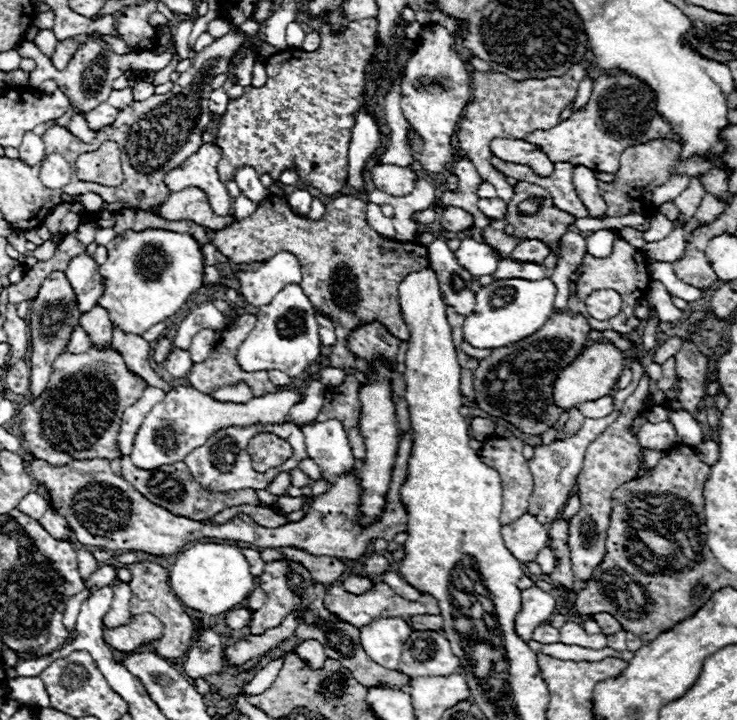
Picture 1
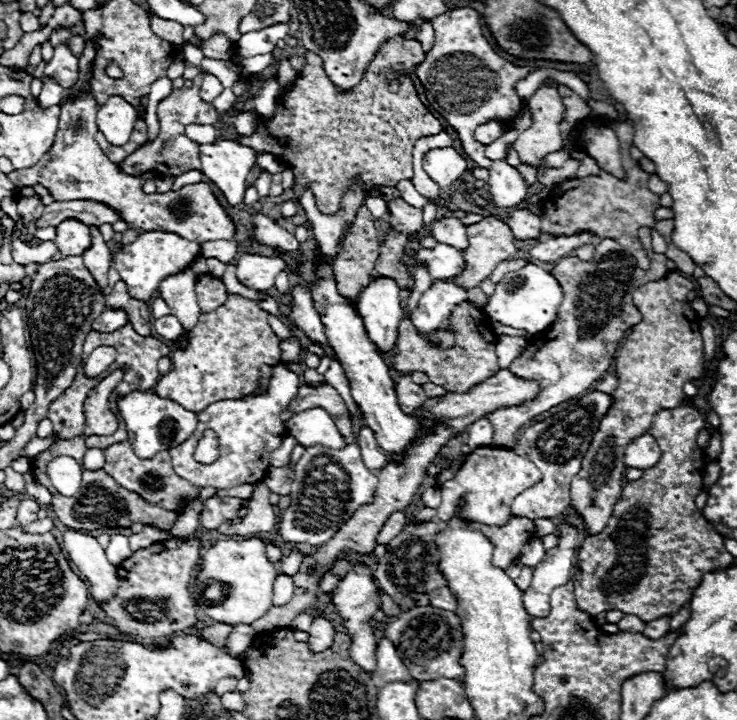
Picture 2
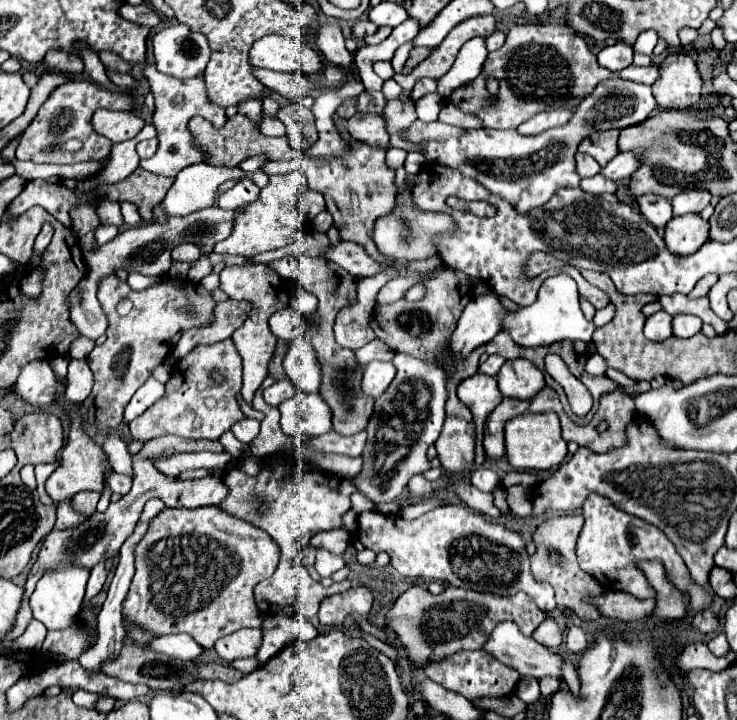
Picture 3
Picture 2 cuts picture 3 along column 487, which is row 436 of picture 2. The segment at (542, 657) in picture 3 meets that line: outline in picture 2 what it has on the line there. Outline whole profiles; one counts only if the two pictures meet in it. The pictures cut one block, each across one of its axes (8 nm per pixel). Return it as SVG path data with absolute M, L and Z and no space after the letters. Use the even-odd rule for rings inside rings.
M644 434L632 440L624 456L624 464L628 468L638 468L638 470L648 470L658 460L660 460L660 448L658 448L658 442L650 434Z

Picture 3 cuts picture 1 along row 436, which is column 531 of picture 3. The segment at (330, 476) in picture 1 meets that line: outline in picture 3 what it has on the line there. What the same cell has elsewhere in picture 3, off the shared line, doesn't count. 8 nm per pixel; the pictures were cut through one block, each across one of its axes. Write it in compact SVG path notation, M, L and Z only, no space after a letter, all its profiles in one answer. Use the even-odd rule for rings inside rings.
M568 274L552 276L552 278L544 280L544 284L538 292L538 300L534 304L526 306L526 308L518 308L514 312L512 310L508 312L508 316L500 324L500 330L508 332L512 336L512 340L524 348L550 346L550 344L560 342L560 340L590 342L596 326L584 318L578 298L580 296L578 296L576 282Z

